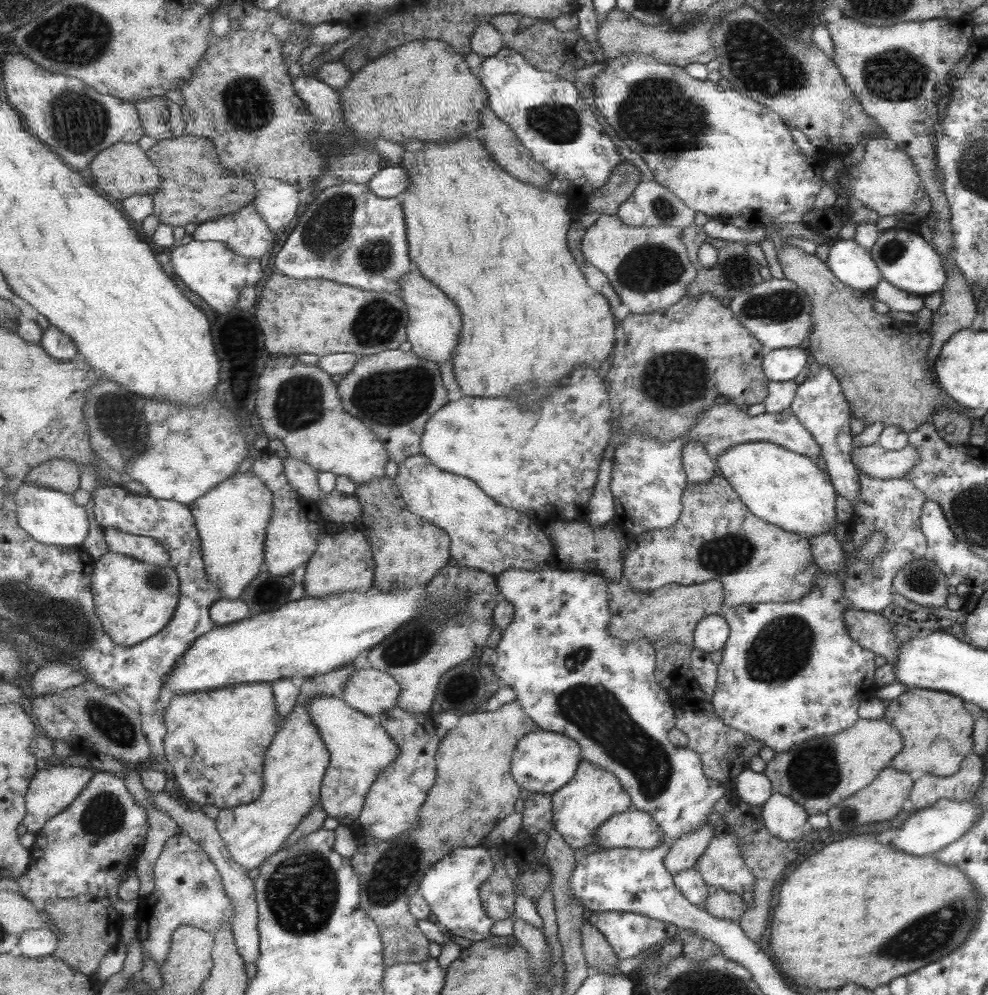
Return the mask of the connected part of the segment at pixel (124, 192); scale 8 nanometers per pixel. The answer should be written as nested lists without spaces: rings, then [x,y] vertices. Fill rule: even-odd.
[[[116,142],[102,150],[88,170],[100,189],[121,202],[136,194],[154,196],[159,192],[164,179],[161,169],[149,158],[148,151],[143,150],[139,143]]]

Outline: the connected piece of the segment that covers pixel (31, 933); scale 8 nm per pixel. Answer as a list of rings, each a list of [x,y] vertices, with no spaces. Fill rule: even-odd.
[[[49,927],[27,930],[22,934],[19,948],[22,954],[29,958],[40,959],[56,956],[59,948],[59,937]]]

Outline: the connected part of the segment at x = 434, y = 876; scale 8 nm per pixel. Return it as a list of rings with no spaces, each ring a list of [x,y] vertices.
[[[481,844],[478,847],[455,848],[451,855],[433,865],[420,882],[420,892],[430,904],[436,922],[451,935],[462,936],[472,942],[491,937],[494,919],[486,913],[486,906],[482,901],[482,886],[495,871],[496,865],[491,852]]]

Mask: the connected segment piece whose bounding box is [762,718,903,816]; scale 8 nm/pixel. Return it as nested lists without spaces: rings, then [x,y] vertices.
[[[883,718],[860,719],[839,734],[809,738],[791,746],[791,750],[775,753],[769,762],[765,762],[762,774],[769,780],[772,793],[789,797],[809,816],[823,814],[843,798],[871,785],[879,770],[891,762],[901,746],[897,730]]]

